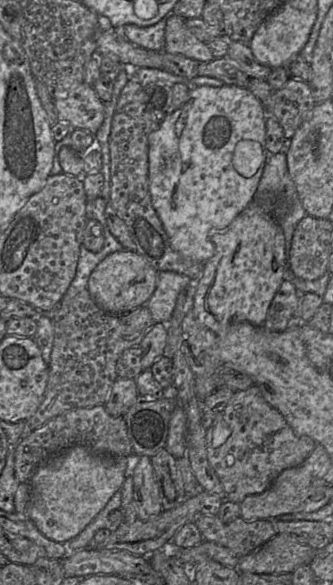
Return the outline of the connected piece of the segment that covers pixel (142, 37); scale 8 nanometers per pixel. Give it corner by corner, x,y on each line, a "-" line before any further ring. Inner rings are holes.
166,18
148,27
139,27
134,24
126,24
117,28
117,34
126,38
130,43
141,48
160,52
165,45

